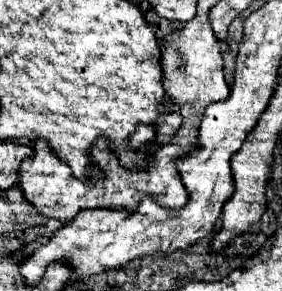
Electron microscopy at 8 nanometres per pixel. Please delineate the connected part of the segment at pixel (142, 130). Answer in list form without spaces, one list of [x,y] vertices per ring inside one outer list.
[[[138,126],[136,132],[130,136],[130,142],[132,142],[132,148],[138,148],[140,144],[150,142],[152,138],[154,138],[154,130],[150,126]]]

